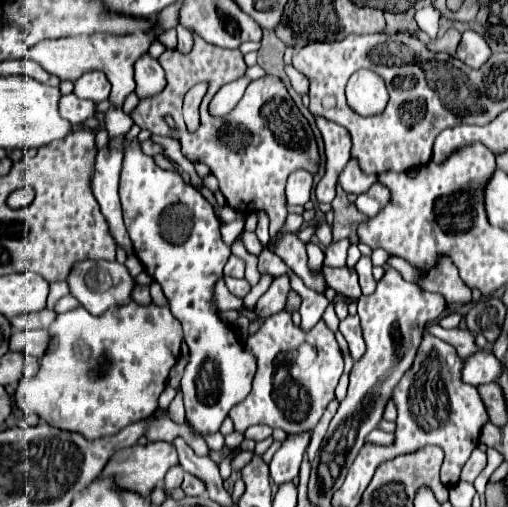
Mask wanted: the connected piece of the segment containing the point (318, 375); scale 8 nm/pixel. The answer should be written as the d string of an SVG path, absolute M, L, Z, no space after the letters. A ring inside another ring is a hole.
M282 310L268 316L262 328L248 336L246 344L258 358L258 372L252 382L252 392L230 410L234 428L244 432L248 426L266 424L270 428L282 428L288 434L314 430L314 422L320 420L326 406L332 402L334 388L344 370L334 332L330 332L322 320L310 332L302 332L292 324L290 314Z

